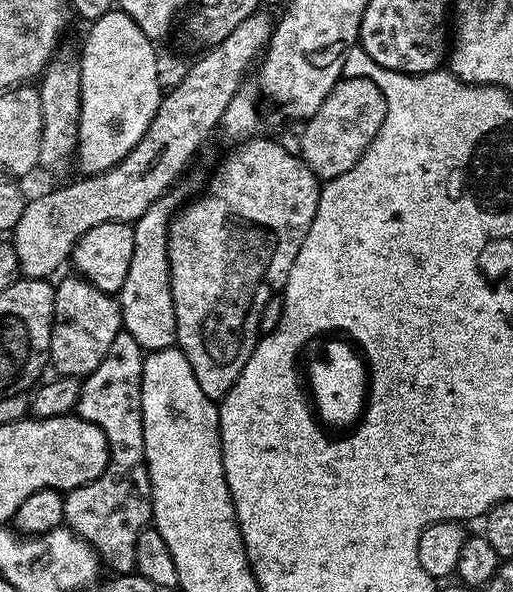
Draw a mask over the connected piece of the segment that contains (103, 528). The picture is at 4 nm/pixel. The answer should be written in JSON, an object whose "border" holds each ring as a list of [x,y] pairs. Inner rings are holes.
{"border":[[[125,331],[113,339],[109,355],[79,387],[79,401],[75,413],[93,423],[107,440],[107,466],[97,479],[70,490],[64,496],[66,528],[88,541],[99,552],[102,564],[119,575],[127,575],[135,568],[137,535],[152,524],[151,480],[145,459],[145,435],[141,411],[141,383],[145,351]]]}

